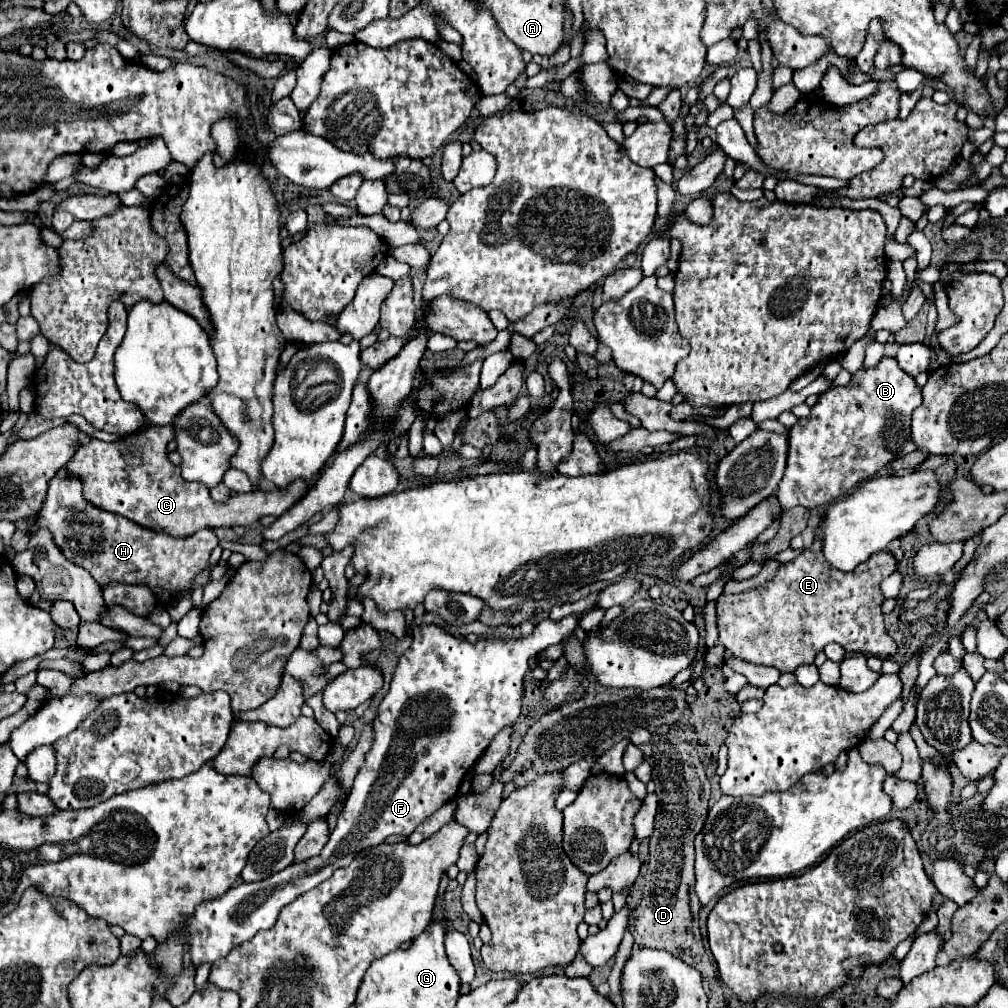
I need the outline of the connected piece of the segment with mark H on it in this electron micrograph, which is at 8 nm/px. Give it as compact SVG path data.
M62 472L50 480L38 524L48 528L62 552L74 564L86 568L100 586L110 582L146 584L156 592L160 602L170 602L178 590L186 588L190 580L208 566L210 552L218 546L218 538L210 528L198 530L188 538L172 538L136 526L128 518L98 510L84 502L82 482L78 478L66 478Z

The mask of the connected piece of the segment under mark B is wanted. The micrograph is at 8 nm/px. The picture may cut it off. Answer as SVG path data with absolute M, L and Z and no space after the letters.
M882 356L874 368L854 372L848 386L822 392L810 416L790 428L788 464L776 492L782 510L830 504L878 474L892 460L918 450L910 438L910 418L920 404L920 388L892 356Z

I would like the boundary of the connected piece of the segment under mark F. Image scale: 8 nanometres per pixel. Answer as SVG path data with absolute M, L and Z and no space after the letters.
M578 616L562 618L560 622L542 620L536 622L536 628L530 636L518 636L516 640L476 640L468 642L464 638L450 636L438 626L420 624L416 626L412 646L402 654L390 690L378 706L378 716L372 722L374 740L370 750L364 756L364 766L354 778L352 790L346 798L346 804L338 816L336 828L316 858L308 858L306 862L292 862L292 866L280 870L280 874L272 874L272 878L230 888L220 898L212 898L202 902L194 916L188 918L188 948L192 954L192 962L198 966L202 962L216 962L224 958L238 944L252 940L256 932L270 930L276 924L278 912L288 902L296 900L300 894L316 888L324 882L334 870L348 866L358 852L368 846L382 844L392 834L410 836L418 824L422 824L428 816L432 816L442 804L452 800L458 794L462 778L474 766L474 762L488 748L492 738L508 724L514 724L522 710L522 680L530 668L530 658L538 652L546 650L552 644L562 642L570 632L574 632Z

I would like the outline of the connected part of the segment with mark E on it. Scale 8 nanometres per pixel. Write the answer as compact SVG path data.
M816 538L810 548L804 548L804 552L786 564L780 564L774 578L758 588L726 596L722 594L718 598L716 610L718 610L718 628L720 628L720 644L752 662L762 666L774 666L780 672L794 672L800 664L812 664L814 656L830 642L836 642L846 648L846 654L864 654L864 656L894 656L896 644L884 630L884 618L882 618L882 602L884 594L880 590L880 582L896 572L898 562L890 552L876 552L868 562L856 566L852 572L840 572L838 568L830 566L830 562L822 554L822 542Z

